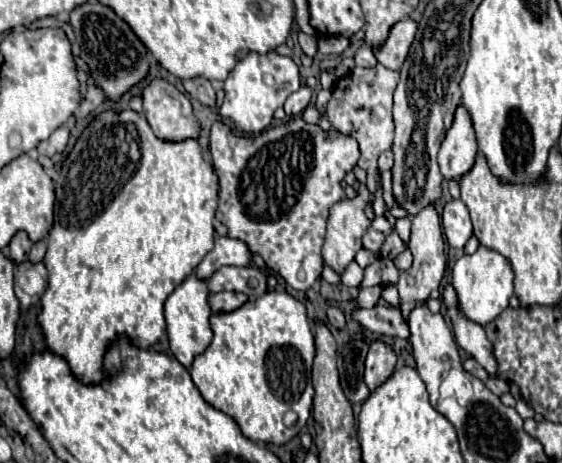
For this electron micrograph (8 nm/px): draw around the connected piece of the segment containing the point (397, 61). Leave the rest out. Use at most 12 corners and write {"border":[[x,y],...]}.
{"border":[[407,18],[395,24],[377,60],[399,70],[407,58],[417,24]]}

